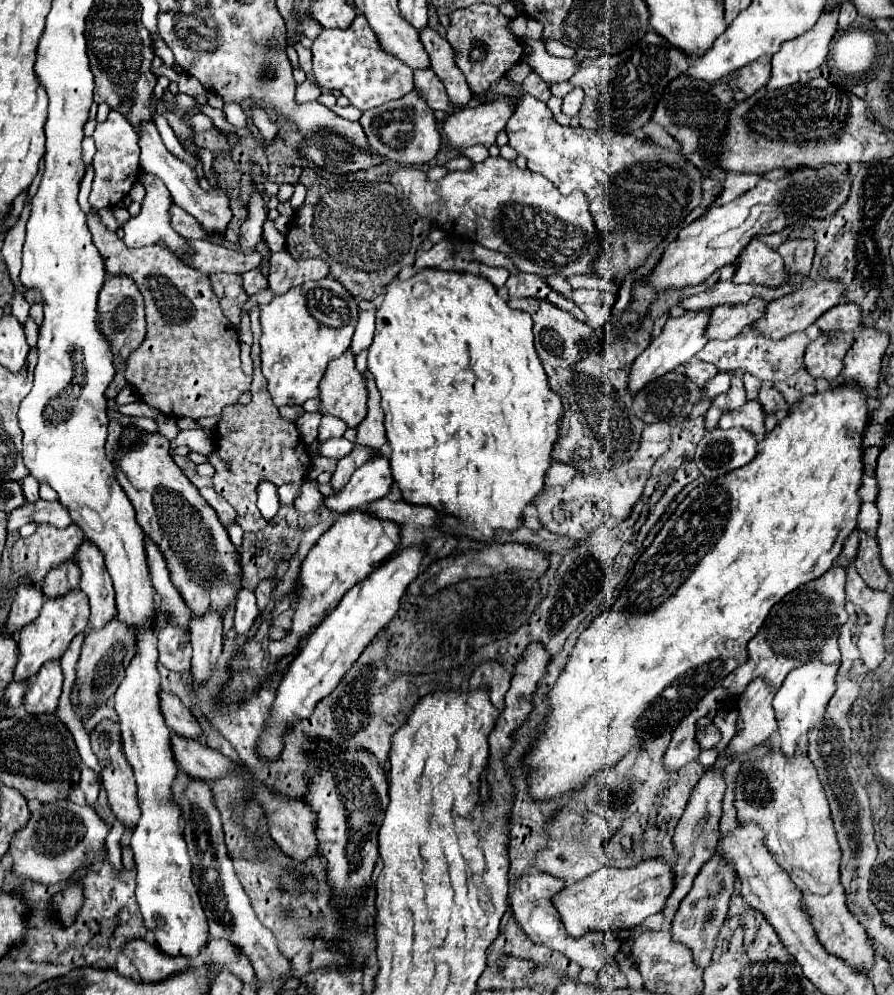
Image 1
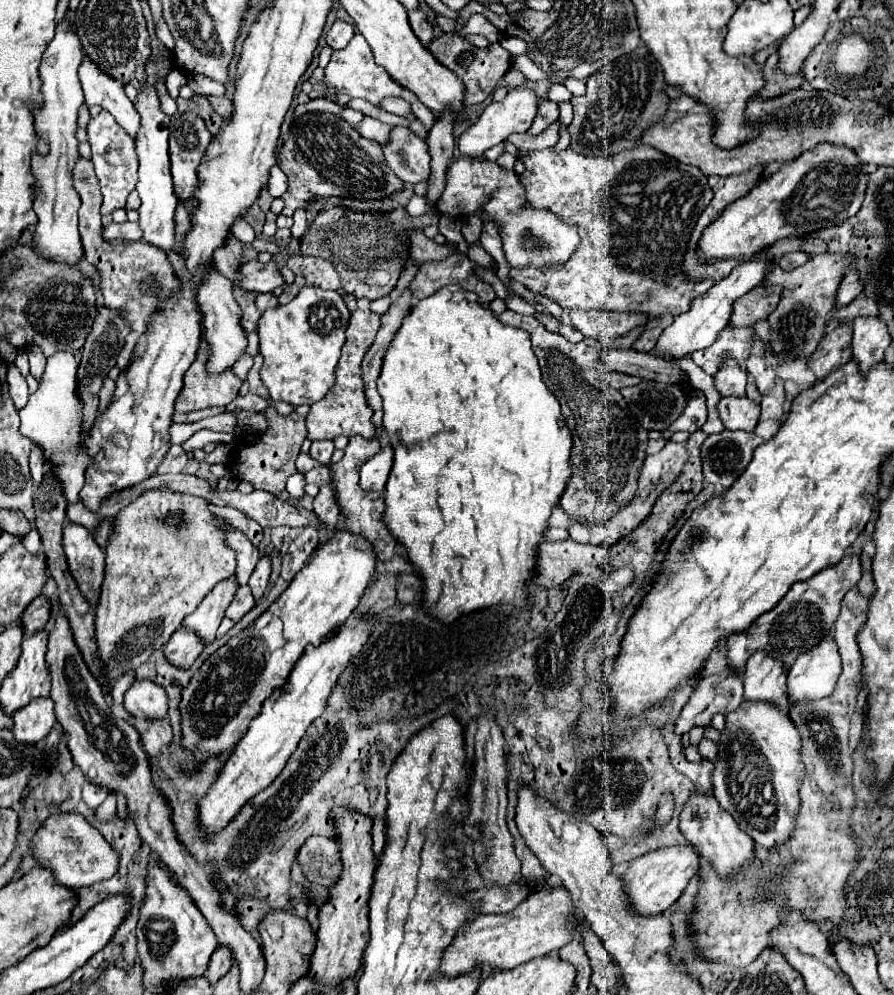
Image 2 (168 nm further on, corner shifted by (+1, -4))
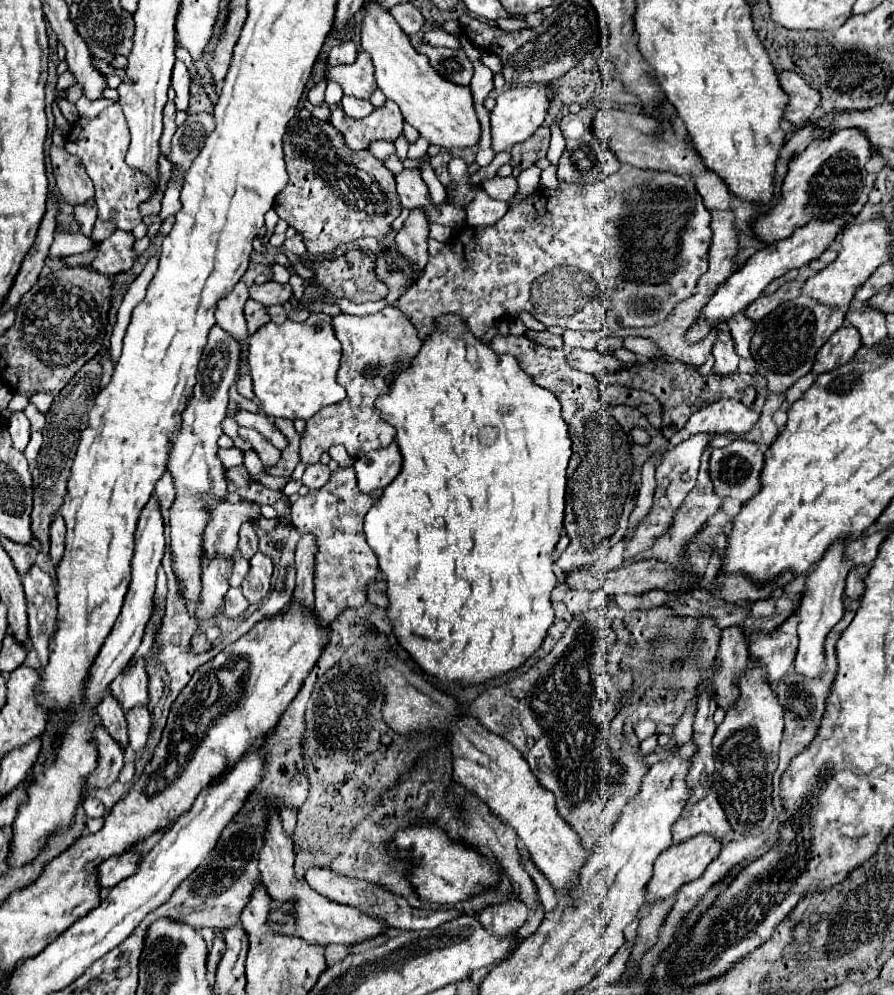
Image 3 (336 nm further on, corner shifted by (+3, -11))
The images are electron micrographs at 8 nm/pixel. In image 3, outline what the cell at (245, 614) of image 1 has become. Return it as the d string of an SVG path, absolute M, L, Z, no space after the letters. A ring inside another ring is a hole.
M230 588L226 592L226 598L224 598L224 614L228 618L236 618L240 616L244 610L248 608L248 602L246 598L242 596L242 590L240 588Z

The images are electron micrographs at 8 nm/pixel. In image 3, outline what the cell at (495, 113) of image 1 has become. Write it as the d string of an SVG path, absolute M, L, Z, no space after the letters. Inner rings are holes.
M546 84L546 86L522 86L522 88L512 88L502 92L496 98L496 108L494 108L494 124L492 124L492 148L494 152L502 152L512 148L518 142L524 142L530 138L536 128L542 126L548 106L552 98L556 96L556 90Z

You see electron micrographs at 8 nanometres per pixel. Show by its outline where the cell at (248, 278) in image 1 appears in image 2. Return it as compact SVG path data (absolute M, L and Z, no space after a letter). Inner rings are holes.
M258 293L256 295L256 307L260 311L266 311L270 307L276 307L278 305L278 299L272 295L272 293Z

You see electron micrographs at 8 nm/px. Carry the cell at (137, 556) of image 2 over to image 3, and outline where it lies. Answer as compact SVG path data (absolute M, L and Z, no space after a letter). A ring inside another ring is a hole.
M218 502L210 514L210 522L204 534L206 560L216 552L232 556L238 544L238 530L244 522L252 522L260 516L260 502Z

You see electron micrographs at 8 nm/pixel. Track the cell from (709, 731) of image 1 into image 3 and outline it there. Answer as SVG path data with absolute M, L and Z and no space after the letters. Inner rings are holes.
M688 708L684 714L682 714L682 718L680 718L680 722L674 726L674 740L676 742L688 742L688 740L692 740L692 722L694 722L694 710L692 708Z

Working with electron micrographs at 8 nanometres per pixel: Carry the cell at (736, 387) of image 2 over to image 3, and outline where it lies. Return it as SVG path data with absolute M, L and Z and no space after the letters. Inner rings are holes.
M720 332L714 346L712 346L712 356L714 356L714 374L734 374L738 370L738 354L734 352L734 340L730 338L730 332Z

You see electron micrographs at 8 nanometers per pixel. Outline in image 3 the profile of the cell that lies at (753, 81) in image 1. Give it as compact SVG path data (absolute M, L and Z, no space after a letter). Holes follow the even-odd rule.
M780 72L778 80L786 94L790 96L790 106L786 110L786 120L798 128L810 122L812 114L820 106L820 92L806 84L796 72Z

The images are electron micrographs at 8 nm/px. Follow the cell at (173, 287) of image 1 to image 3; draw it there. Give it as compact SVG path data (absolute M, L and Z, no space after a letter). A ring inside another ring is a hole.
M52 146L50 148L50 162L52 162L52 172L56 178L56 186L62 194L62 198L70 204L82 204L90 198L94 198L94 186L82 166L82 162L68 154L64 148Z

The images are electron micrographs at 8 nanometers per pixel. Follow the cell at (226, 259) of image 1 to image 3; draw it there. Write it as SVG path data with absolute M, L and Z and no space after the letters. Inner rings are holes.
M266 282L262 286L252 286L250 288L250 298L264 304L264 306L274 306L274 304L284 304L292 298L292 288L290 284L278 284L278 282Z

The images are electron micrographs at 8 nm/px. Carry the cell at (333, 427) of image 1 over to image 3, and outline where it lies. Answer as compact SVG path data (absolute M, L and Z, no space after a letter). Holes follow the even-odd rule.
M314 464L314 466L310 466L310 468L304 472L302 482L304 482L304 486L308 486L310 490L318 490L318 488L322 488L322 486L328 482L328 478L330 478L328 466L324 466L324 464Z

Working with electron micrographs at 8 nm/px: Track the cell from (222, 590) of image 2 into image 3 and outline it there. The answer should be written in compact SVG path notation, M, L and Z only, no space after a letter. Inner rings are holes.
M214 554L202 570L202 598L196 608L198 622L210 622L218 614L218 606L224 602L224 594L228 592L228 578L232 570L232 558L222 554Z

